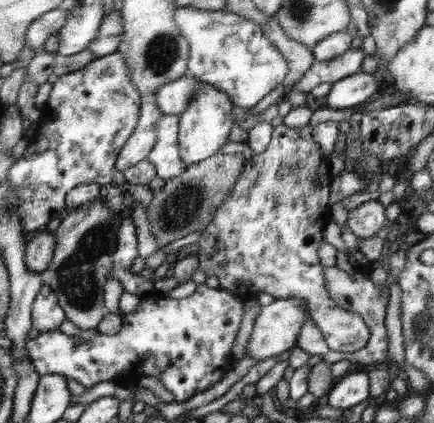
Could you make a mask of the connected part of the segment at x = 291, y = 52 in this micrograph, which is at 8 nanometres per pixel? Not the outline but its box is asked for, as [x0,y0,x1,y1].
[261,22,315,88]

